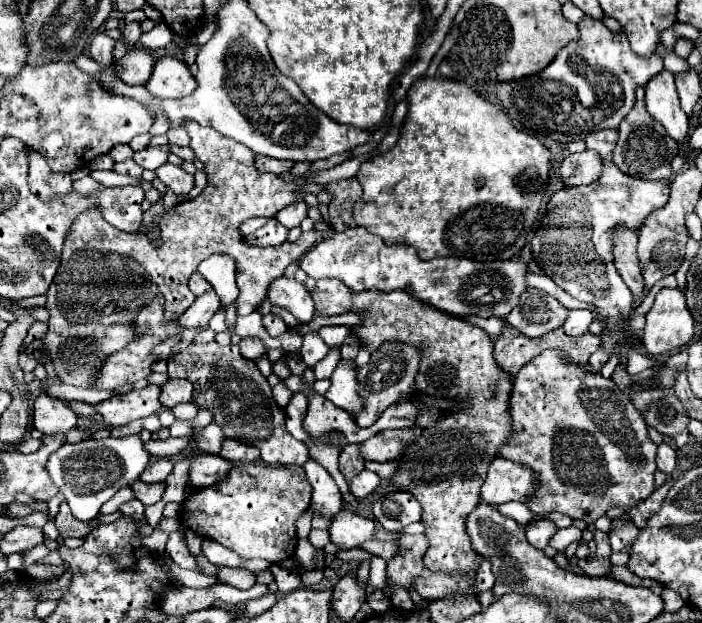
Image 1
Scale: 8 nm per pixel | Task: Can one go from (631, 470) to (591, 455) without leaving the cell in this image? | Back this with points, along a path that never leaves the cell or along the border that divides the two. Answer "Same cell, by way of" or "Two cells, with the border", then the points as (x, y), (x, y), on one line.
Same cell, by way of (611, 480)

